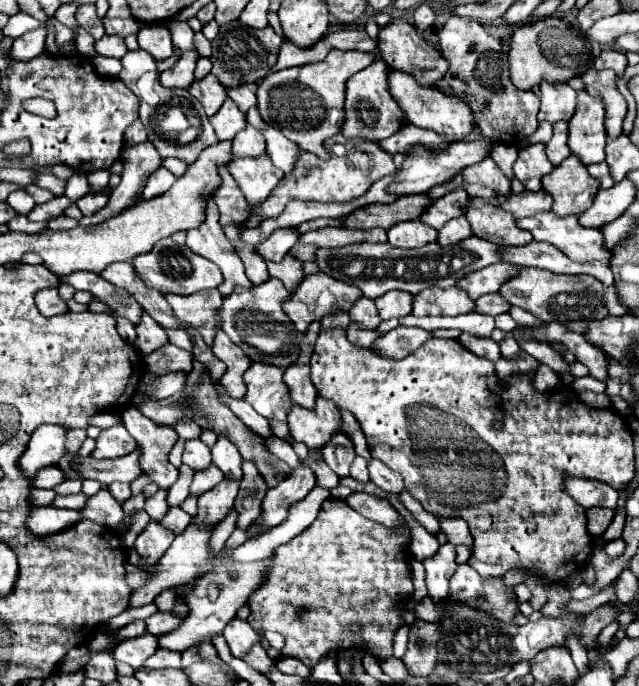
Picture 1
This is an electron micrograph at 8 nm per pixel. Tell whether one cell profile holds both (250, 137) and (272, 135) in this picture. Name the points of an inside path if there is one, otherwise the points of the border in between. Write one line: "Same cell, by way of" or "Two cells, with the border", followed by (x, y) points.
Two cells, with the border (246, 122), (249, 122), (253, 127), (256, 127), (263, 134), (263, 137), (266, 141), (266, 154)

